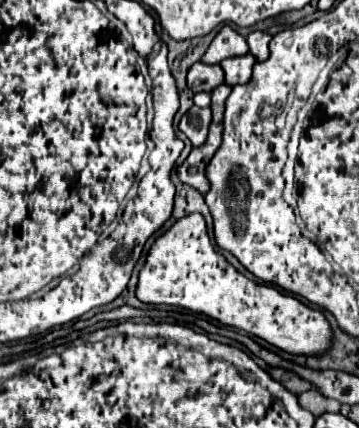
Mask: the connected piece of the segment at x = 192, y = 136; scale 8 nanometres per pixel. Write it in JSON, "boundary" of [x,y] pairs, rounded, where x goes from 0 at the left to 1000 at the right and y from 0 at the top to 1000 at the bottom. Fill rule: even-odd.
{"boundary":[[[535,250],[518,269],[507,269],[501,278],[501,306],[529,325],[529,334],[540,343],[563,339],[574,329],[579,315],[579,297],[585,297],[591,269],[585,269],[585,250]]]}

